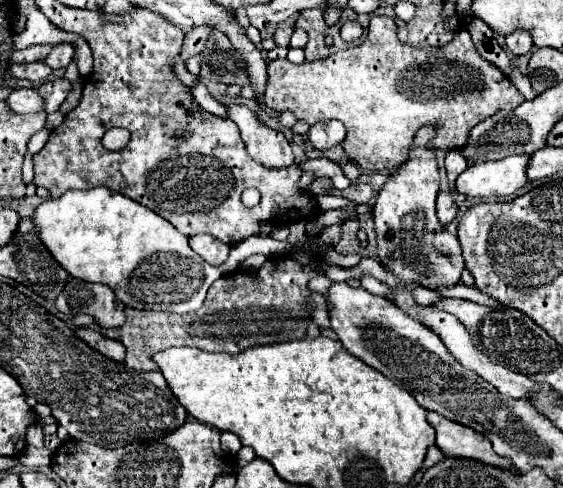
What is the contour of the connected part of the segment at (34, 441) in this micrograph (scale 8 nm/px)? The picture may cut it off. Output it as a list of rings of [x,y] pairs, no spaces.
[[[33,424],[27,428],[26,432],[27,444],[40,448],[44,446],[44,433],[40,424]]]

